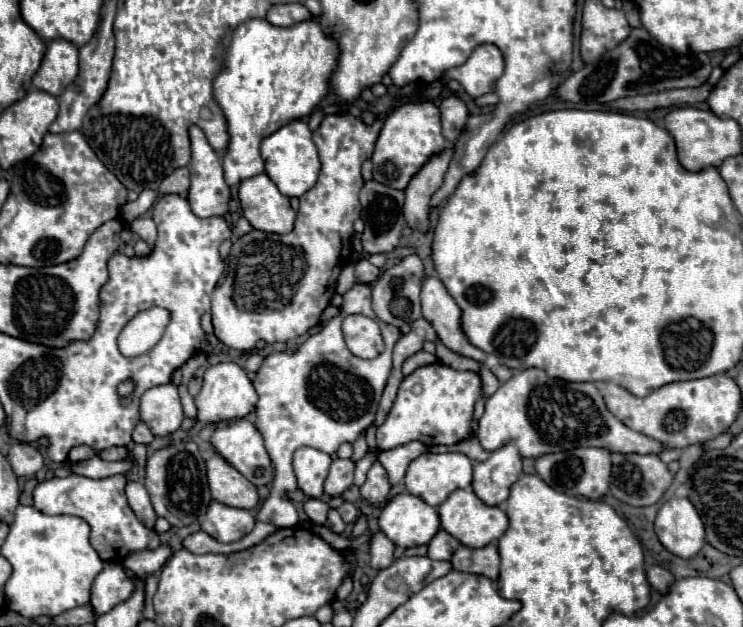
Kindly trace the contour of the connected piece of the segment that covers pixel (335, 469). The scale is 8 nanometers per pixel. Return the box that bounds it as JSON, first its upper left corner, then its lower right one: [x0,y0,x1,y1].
[325,459,353,497]

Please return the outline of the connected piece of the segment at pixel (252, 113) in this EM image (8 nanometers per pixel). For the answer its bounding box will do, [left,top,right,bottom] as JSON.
[213,19,337,185]

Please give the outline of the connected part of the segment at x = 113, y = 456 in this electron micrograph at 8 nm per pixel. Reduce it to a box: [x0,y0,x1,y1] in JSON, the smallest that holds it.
[99,447,129,461]

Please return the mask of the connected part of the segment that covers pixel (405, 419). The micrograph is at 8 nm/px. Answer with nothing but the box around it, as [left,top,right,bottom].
[377,361,481,449]

